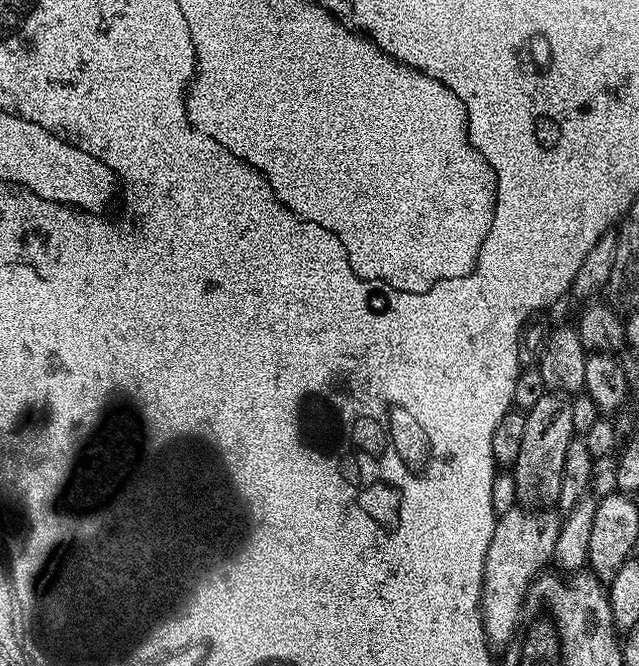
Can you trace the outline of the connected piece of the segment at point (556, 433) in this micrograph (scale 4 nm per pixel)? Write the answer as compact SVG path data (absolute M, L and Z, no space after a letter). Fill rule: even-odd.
M556 394L538 398L537 404L524 417L522 446L510 468L512 480L516 483L516 496L525 509L548 510L559 501L566 450L573 438L571 403Z

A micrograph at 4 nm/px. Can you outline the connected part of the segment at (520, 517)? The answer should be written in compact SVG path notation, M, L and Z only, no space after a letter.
M517 509L501 513L484 558L483 583L480 585L478 609L484 639L492 646L508 644L515 636L517 639L518 629L522 624L520 611L525 611L532 582L541 575L540 567L551 561L554 542L560 533L561 521L555 511L533 514Z

